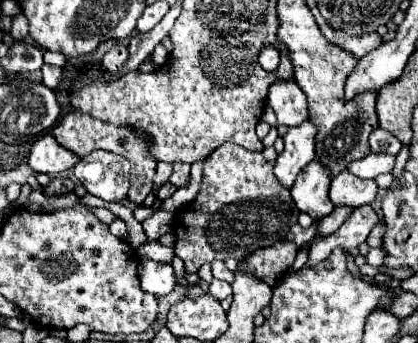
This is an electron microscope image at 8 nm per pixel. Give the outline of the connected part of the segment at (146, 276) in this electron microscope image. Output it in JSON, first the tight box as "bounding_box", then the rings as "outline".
{"bounding_box":[139,261,177,297],"outline":[[[143,261],[139,267],[139,279],[147,293],[157,297],[167,295],[175,289],[177,277],[171,263],[157,263],[157,261]]]}

